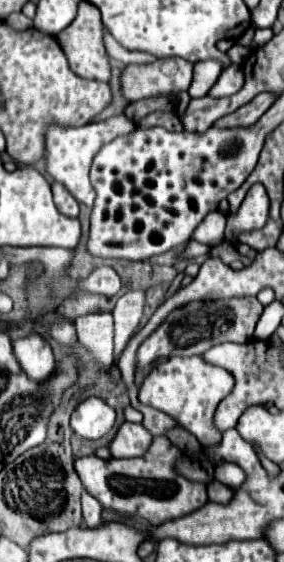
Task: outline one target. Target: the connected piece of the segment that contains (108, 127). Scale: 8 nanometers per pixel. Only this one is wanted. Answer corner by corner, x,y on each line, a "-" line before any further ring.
124,114
77,127
49,125
47,127
47,152
45,152
47,173
53,180
61,182
77,198
77,202
91,208
95,202
95,190
91,186
89,172
94,156
104,144
118,136
131,134
134,127
133,121

